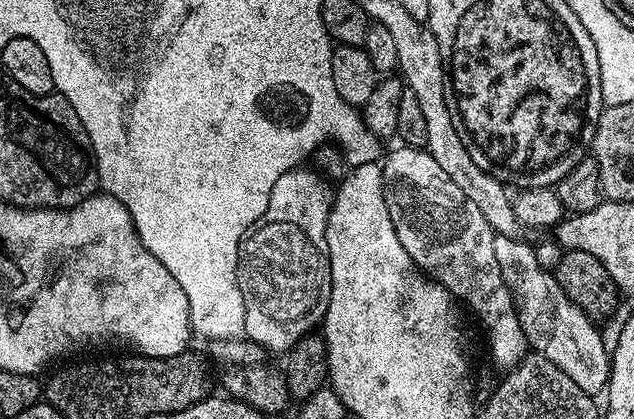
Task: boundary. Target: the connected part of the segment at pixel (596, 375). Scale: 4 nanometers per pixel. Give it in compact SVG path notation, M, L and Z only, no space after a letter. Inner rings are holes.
M504 234L495 235L493 252L497 252L497 264L501 264L501 276L507 287L511 289L511 297L515 300L515 309L519 311L521 328L525 332L530 349L541 355L549 364L557 364L581 392L592 396L599 396L607 389L607 381L611 379L611 354L609 353L609 342L599 335L596 323L569 296L565 296L565 288L561 288L559 281L555 279L554 273L548 267L537 260L537 252L534 245L529 241L523 242L522 237L510 238Z

